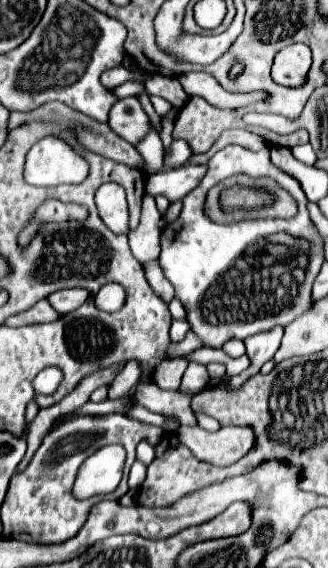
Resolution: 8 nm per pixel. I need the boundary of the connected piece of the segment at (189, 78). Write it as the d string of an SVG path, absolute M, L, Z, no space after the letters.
M186 72L178 80L184 86L186 94L202 96L202 98L206 98L208 103L220 109L238 109L264 100L267 96L264 91L228 93L206 72Z

